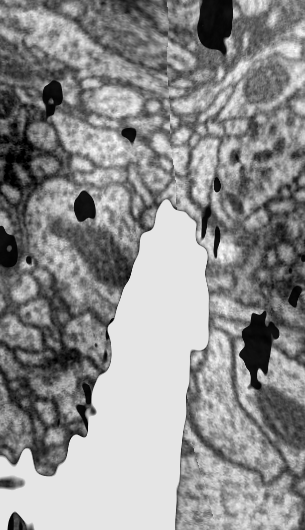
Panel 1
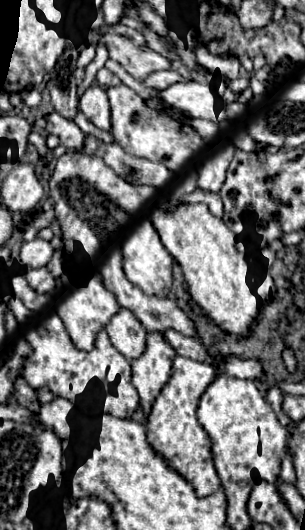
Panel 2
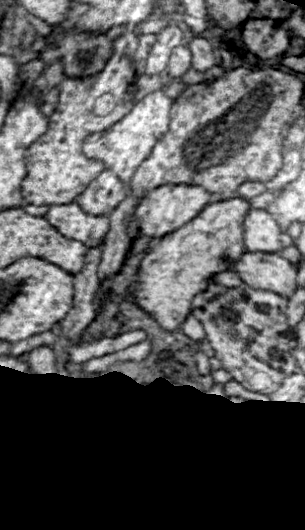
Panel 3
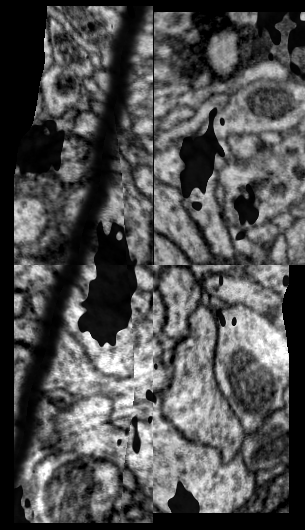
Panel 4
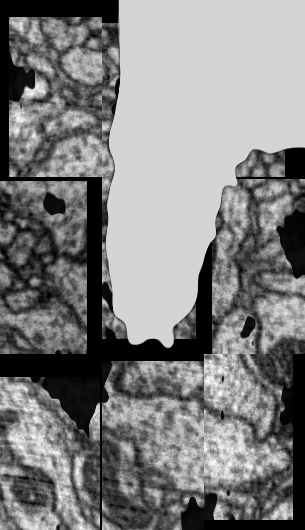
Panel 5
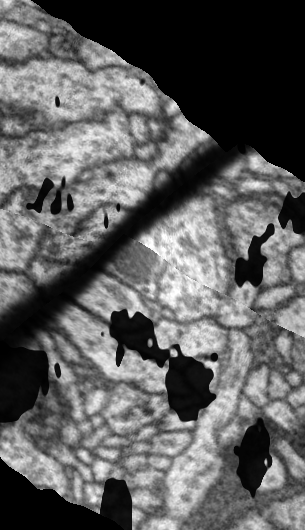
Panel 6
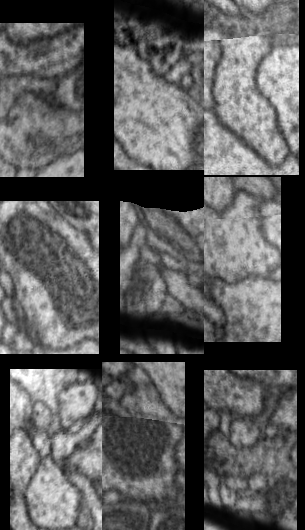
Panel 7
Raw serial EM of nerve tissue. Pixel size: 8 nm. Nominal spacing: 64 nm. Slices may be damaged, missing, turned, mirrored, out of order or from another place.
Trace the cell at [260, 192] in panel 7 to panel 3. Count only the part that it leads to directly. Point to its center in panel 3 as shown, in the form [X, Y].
[85, 284]

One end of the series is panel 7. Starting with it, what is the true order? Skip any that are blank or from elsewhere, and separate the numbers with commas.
7, 2, 3, 1, 4, 5, 6

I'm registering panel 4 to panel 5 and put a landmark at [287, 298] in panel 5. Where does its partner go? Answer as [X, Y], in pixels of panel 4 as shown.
[241, 305]

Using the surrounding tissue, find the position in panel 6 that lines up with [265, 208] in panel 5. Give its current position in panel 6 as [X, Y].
[82, 384]

